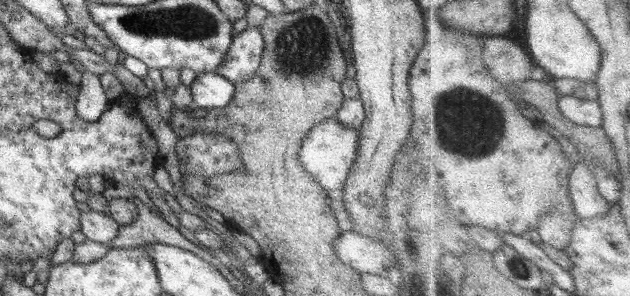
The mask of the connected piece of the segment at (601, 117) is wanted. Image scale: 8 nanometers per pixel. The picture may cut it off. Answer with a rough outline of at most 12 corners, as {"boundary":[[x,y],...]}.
{"boundary":[[562,95],[560,107],[579,125],[604,127],[600,99]]}

